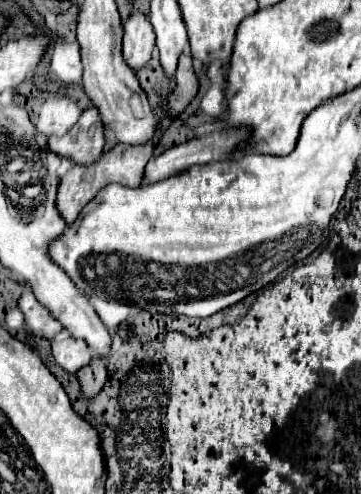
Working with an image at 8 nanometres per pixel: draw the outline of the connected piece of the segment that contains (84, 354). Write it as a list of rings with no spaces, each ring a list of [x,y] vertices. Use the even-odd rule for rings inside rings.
[[[63,339],[63,341],[51,341],[53,357],[57,365],[61,365],[69,373],[77,373],[81,367],[85,367],[91,359],[91,349],[83,339]]]

